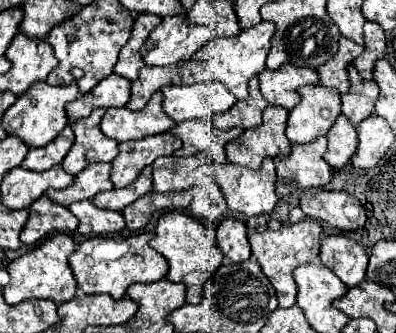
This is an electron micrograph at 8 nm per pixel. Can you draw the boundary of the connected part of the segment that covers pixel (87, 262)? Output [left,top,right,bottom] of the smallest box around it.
[69,232,167,300]

